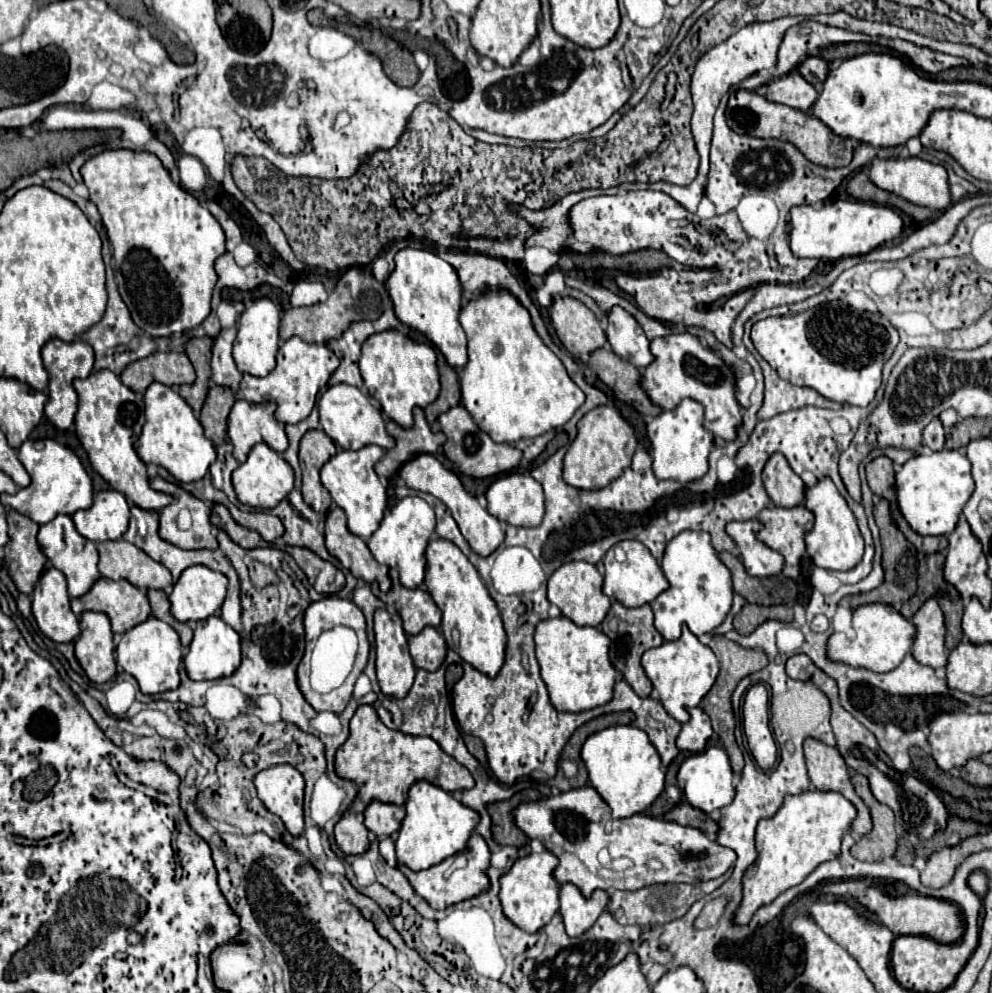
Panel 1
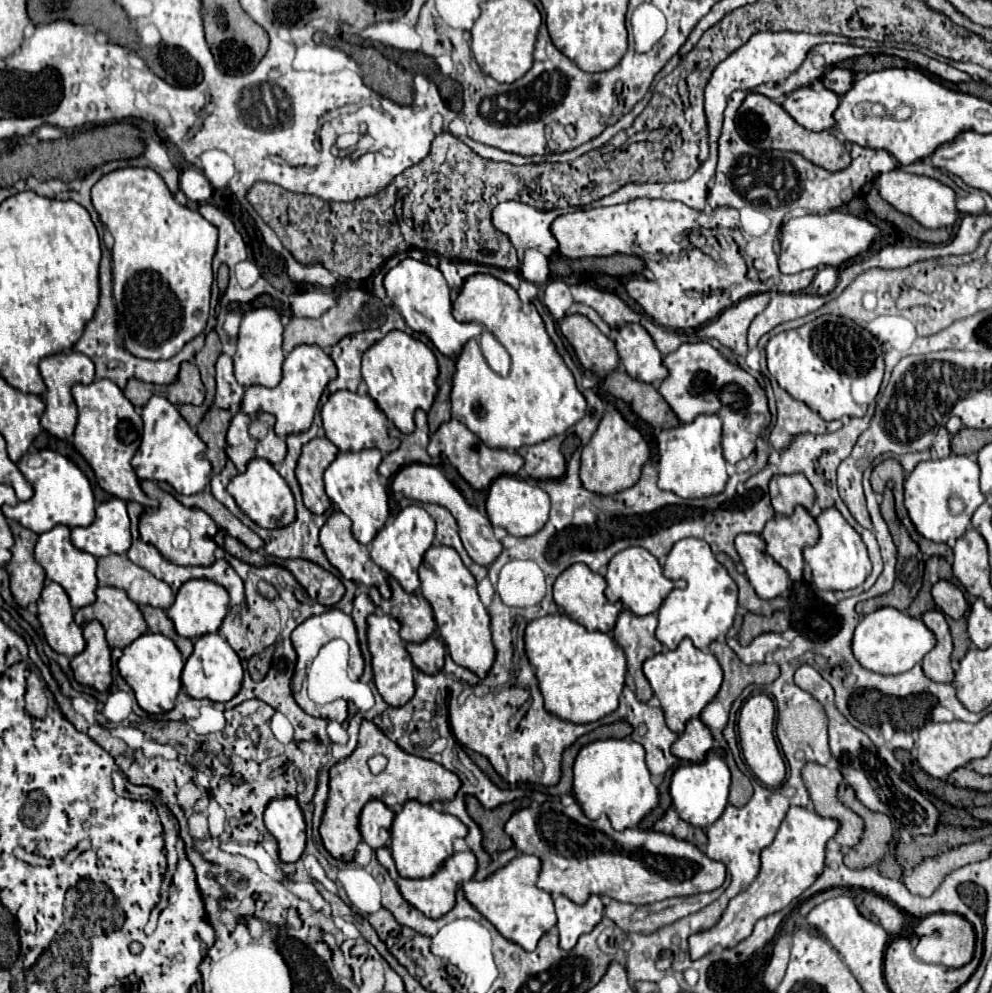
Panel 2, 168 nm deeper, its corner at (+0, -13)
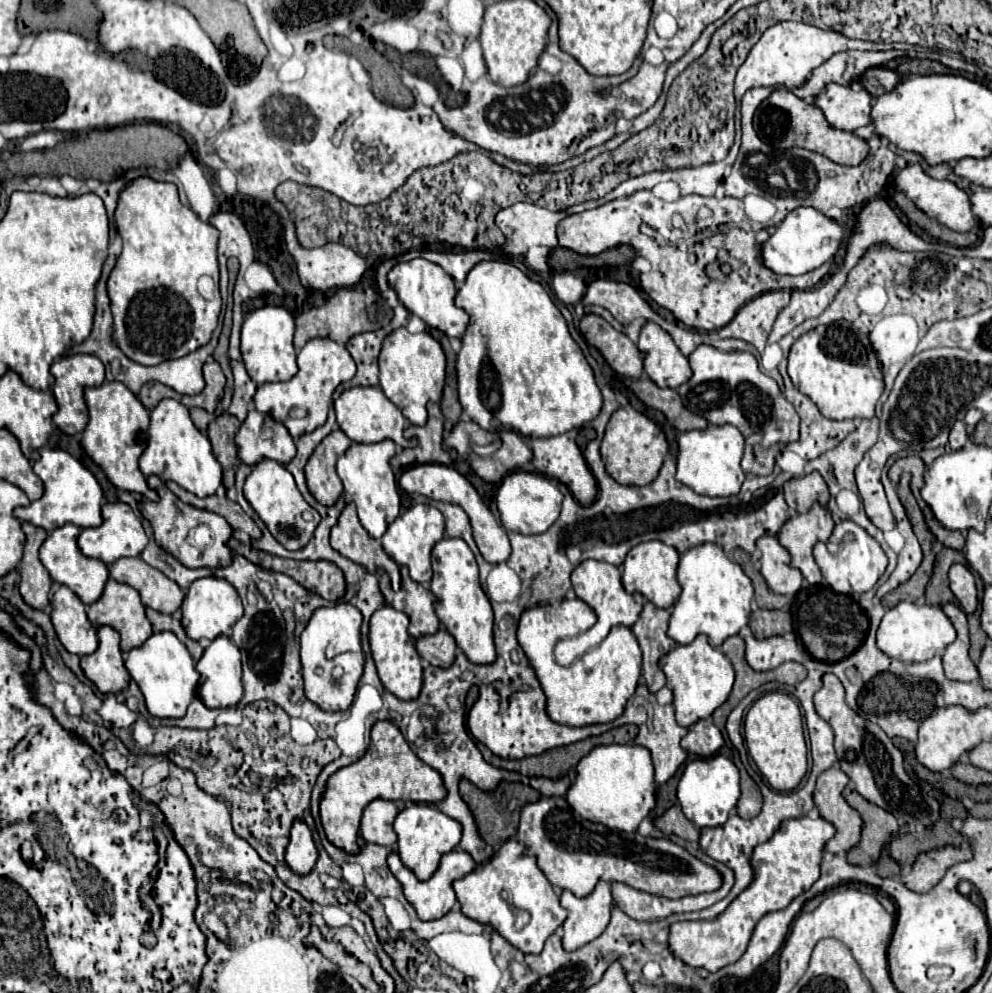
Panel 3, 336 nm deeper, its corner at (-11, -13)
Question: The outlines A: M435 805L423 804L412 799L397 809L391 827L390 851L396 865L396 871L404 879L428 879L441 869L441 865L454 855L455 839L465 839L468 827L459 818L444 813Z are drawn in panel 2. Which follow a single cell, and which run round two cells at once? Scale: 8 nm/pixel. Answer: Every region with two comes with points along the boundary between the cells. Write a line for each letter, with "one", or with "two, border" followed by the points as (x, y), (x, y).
A: one

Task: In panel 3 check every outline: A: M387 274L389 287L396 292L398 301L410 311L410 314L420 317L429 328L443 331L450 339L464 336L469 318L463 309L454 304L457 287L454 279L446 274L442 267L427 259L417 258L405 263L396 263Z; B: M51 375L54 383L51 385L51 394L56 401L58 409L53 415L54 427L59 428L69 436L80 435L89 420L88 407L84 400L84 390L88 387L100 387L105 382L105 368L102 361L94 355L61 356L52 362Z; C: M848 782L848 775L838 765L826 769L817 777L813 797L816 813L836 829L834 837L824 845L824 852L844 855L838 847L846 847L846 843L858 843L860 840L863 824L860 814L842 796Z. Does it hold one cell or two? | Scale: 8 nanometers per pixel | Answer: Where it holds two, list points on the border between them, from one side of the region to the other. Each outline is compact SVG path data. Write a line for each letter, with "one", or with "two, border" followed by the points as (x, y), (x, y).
A: one
B: one
C: one

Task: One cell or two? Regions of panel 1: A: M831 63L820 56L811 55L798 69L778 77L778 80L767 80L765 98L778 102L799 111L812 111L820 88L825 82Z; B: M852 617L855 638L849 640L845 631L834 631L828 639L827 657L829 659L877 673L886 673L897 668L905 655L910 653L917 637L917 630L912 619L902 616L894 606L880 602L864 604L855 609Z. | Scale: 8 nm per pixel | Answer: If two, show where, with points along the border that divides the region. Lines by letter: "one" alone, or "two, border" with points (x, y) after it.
A: two, border (798, 69), (810, 83), (818, 87)
B: one

